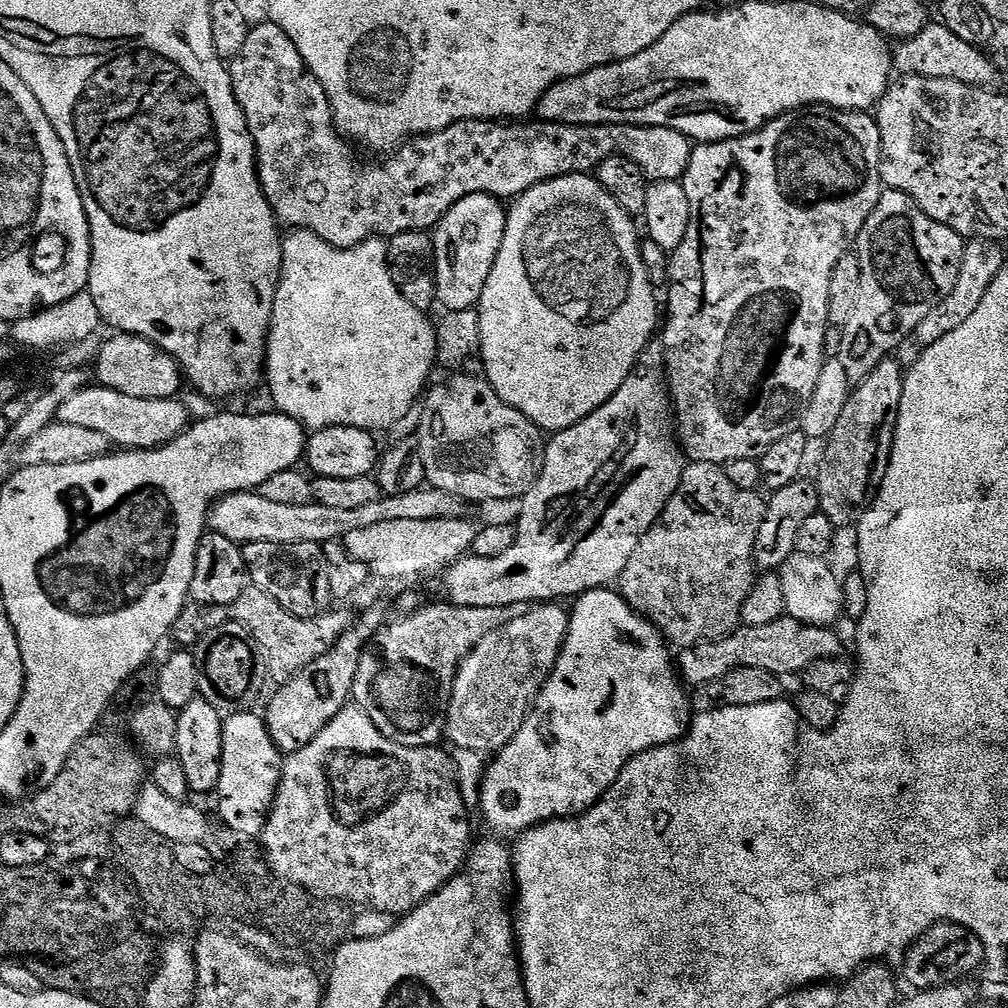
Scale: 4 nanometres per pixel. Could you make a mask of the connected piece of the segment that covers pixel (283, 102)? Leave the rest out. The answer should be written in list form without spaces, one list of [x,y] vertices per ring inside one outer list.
[[[265,22],[249,27],[242,50],[230,61],[230,71],[236,101],[242,106],[256,147],[256,173],[281,225],[312,232],[336,248],[353,248],[364,240],[435,229],[448,207],[464,196],[464,187],[450,181],[452,170],[446,165],[449,156],[444,148],[448,148],[448,140],[456,135],[453,129],[440,132],[440,148],[436,148],[436,140],[430,140],[425,134],[401,143],[385,164],[363,164],[356,157],[357,149],[345,139],[332,119],[326,90],[322,90],[294,42],[290,42],[277,24]]]

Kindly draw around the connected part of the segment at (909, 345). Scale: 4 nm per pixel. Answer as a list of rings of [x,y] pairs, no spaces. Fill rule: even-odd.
[[[979,238],[971,239],[965,245],[956,284],[954,284],[952,292],[943,300],[946,310],[940,312],[933,310],[916,326],[910,335],[907,335],[901,341],[894,352],[901,367],[911,367],[934,341],[944,337],[950,330],[959,326],[966,317],[969,317],[978,308],[979,302],[982,302],[982,298],[985,297],[986,290],[997,277],[998,270],[1006,263],[1006,256],[1004,256],[1001,248],[1003,247],[997,241]]]

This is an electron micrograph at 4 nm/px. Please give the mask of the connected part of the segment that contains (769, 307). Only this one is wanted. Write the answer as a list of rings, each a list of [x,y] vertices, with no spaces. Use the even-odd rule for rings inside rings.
[[[820,110],[785,112],[784,115],[769,120],[756,132],[733,140],[700,144],[691,149],[688,168],[682,177],[686,202],[690,204],[690,222],[686,238],[682,238],[682,242],[670,256],[672,269],[668,272],[668,280],[672,285],[668,288],[668,317],[664,322],[662,320],[664,375],[668,382],[670,403],[674,409],[678,443],[689,461],[721,466],[729,466],[735,460],[755,461],[761,450],[771,447],[780,439],[783,424],[792,415],[793,419],[814,394],[814,386],[818,386],[818,374],[826,359],[824,335],[830,331],[830,274],[834,274],[838,258],[842,258],[842,254],[849,251],[850,245],[856,240],[863,224],[879,202],[882,193],[881,159],[880,127],[871,115],[864,112],[837,111],[835,115],[825,114]]]

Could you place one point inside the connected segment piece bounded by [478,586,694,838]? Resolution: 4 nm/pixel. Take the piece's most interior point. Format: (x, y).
(614, 693)

